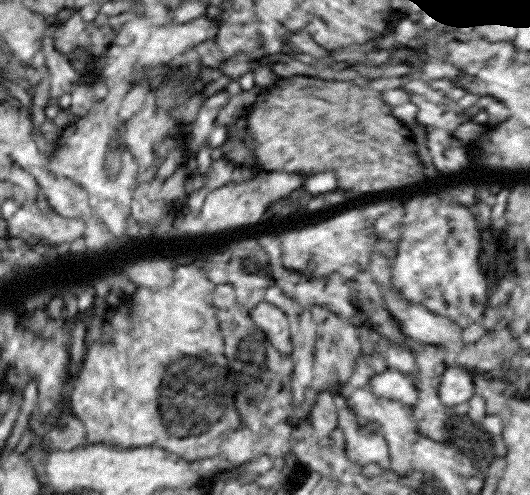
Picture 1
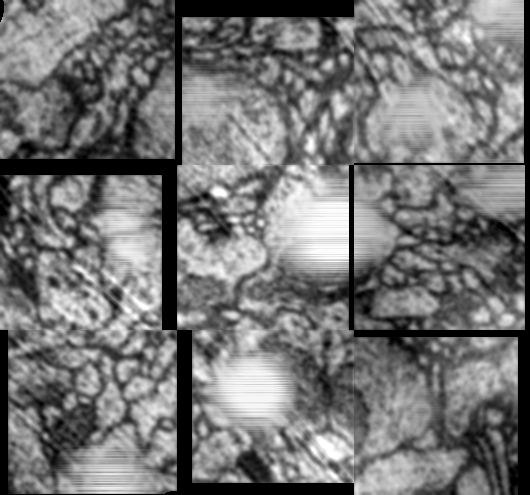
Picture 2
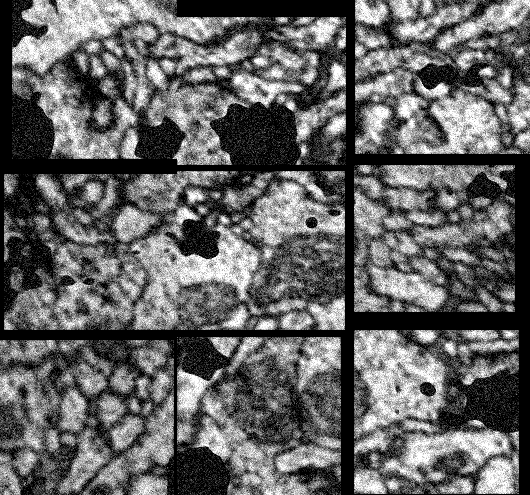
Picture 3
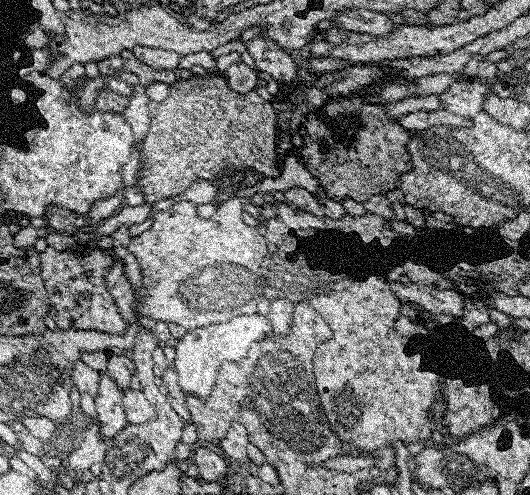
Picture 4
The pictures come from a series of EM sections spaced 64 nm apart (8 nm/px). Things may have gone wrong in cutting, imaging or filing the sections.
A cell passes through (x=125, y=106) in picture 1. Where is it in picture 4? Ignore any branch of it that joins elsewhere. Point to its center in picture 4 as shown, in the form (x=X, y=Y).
(x=467, y=99)

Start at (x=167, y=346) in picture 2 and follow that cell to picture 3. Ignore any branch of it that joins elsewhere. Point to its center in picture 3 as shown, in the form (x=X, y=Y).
(x=161, y=385)

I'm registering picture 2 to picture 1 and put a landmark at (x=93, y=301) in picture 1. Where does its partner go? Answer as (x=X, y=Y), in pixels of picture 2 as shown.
(x=427, y=345)

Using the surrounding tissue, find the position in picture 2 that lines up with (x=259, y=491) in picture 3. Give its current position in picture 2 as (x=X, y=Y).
(x=296, y=471)

